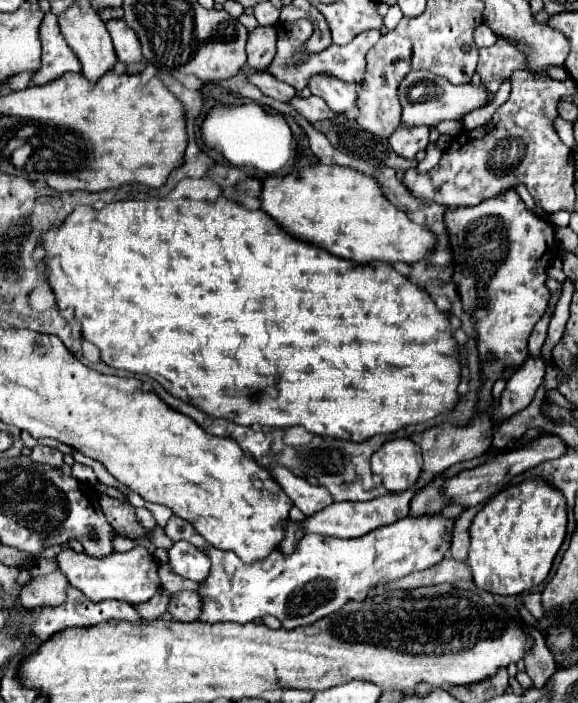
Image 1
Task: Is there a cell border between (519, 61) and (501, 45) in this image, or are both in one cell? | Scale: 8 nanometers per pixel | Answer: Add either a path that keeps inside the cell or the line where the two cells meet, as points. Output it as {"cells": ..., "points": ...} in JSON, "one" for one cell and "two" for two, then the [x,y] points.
{"cells":"one","points":[[511,53]]}

